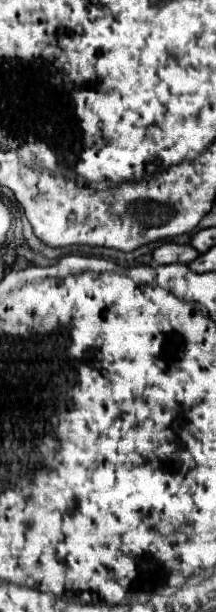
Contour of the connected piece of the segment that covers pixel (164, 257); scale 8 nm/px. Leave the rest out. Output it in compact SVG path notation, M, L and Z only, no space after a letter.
M166 242L154 250L154 260L158 264L172 264L172 262L184 262L190 264L192 260L198 258L198 250L194 250L190 244L176 244L176 242Z

